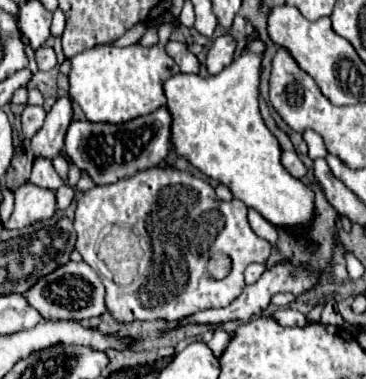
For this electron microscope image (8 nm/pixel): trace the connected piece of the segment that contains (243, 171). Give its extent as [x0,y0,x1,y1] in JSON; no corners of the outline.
[164,31,316,237]

